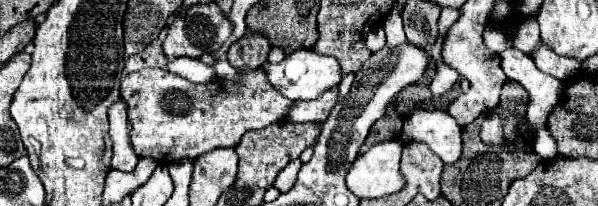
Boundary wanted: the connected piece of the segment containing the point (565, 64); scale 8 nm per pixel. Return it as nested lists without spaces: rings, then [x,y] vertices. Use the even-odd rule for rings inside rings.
[[[539,44],[533,52],[531,52],[531,58],[535,62],[535,66],[541,70],[541,72],[547,72],[559,80],[567,80],[575,74],[579,74],[581,70],[581,62],[575,60],[575,58],[567,58],[567,56],[559,56],[555,54],[549,46],[545,44]]]

